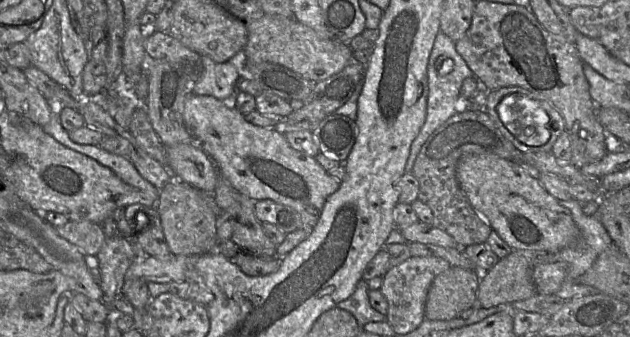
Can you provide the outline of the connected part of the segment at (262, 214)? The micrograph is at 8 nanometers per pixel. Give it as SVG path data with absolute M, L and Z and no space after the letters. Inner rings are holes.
M270 199L254 201L254 213L261 223L271 223L285 234L302 227L300 214L296 210Z

